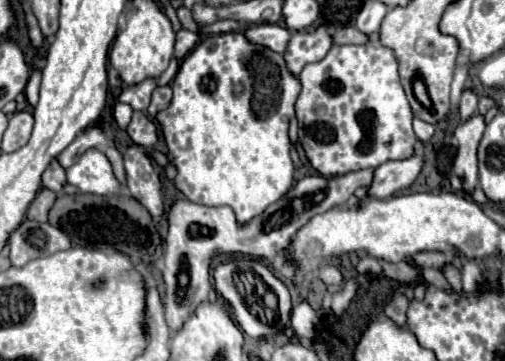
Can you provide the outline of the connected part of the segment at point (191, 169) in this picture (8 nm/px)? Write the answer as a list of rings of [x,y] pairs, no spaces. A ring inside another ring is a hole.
[[[225,32],[225,34],[213,34],[213,36],[207,36],[205,40],[201,40],[179,64],[179,72],[177,76],[171,80],[171,88],[173,88],[173,98],[169,102],[167,108],[159,110],[157,116],[155,116],[155,122],[161,126],[163,130],[163,138],[165,138],[165,144],[167,144],[167,150],[169,150],[169,158],[171,162],[175,164],[177,168],[177,176],[175,176],[175,186],[177,190],[181,190],[185,194],[187,200],[191,202],[197,202],[197,204],[209,204],[209,206],[231,206],[235,216],[237,216],[237,222],[239,224],[245,224],[247,220],[251,220],[253,216],[259,216],[269,204],[277,202],[281,196],[285,196],[285,192],[291,188],[293,184],[293,162],[291,162],[291,146],[289,146],[289,136],[287,136],[287,130],[289,130],[289,122],[291,118],[295,116],[295,100],[301,92],[301,82],[299,82],[299,76],[291,74],[287,64],[285,64],[285,58],[283,54],[277,54],[261,44],[255,44],[251,42],[243,32]]]

